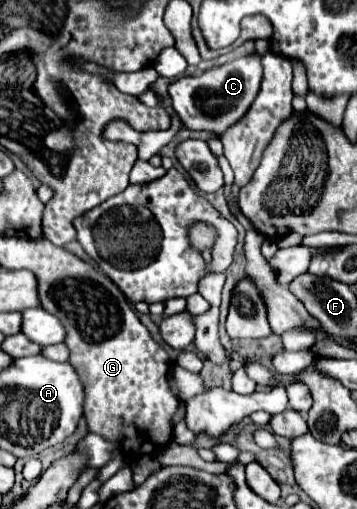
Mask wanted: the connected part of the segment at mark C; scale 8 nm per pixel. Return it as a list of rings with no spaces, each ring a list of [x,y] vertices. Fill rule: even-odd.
[[[252,53],[238,57],[230,63],[224,63],[220,67],[212,67],[204,71],[200,77],[180,77],[174,83],[170,83],[168,95],[173,110],[188,129],[202,129],[220,135],[222,131],[226,131],[226,127],[236,123],[248,111],[248,107],[252,105],[260,91],[260,81],[262,81],[262,55]],[[198,78],[201,79],[201,83],[200,80],[198,83]],[[198,88],[202,88],[202,101],[194,103]]]

